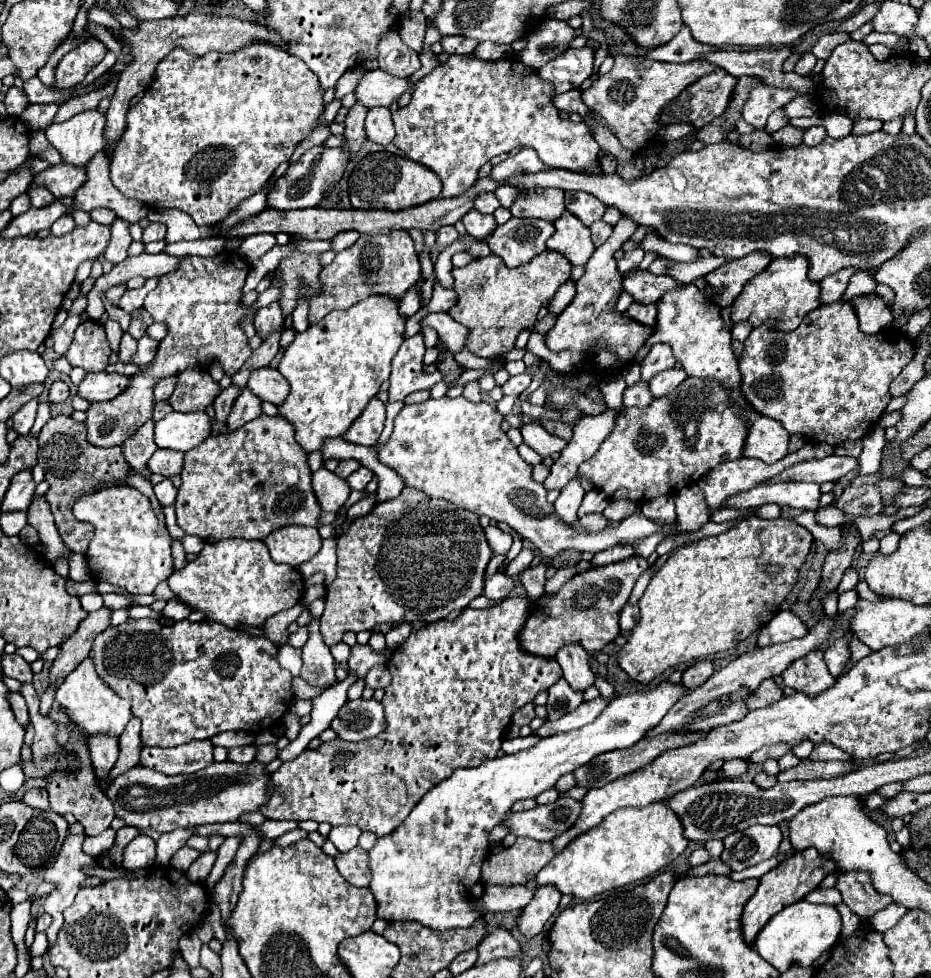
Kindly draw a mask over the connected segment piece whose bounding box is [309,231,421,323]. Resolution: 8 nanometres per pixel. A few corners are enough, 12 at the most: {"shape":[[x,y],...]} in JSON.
{"shape":[[407,231],[361,235],[319,275],[309,323],[369,295],[403,299],[421,265]]}

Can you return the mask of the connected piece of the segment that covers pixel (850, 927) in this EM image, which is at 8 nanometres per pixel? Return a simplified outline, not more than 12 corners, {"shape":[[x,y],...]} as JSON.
{"shape":[[835,905],[843,921],[843,937],[859,929],[859,917],[845,905]]}

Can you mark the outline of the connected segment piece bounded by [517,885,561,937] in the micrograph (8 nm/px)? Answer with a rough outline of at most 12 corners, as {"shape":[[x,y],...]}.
{"shape":[[537,887],[517,917],[517,929],[535,937],[557,911],[561,893]]}

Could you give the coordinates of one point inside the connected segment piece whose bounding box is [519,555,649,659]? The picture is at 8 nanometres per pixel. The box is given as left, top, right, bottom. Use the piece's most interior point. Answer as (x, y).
(586, 609)

